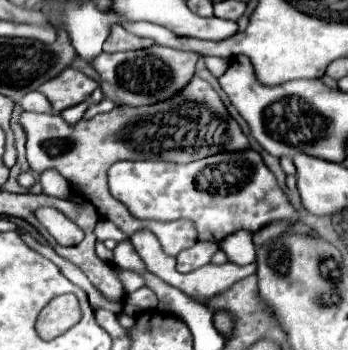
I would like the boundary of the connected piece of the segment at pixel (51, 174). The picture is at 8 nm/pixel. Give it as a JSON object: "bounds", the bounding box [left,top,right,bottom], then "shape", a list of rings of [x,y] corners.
{"bounds":[40,169,68,197],"shape":[[[46,169],[44,173],[40,173],[40,185],[42,185],[42,191],[52,195],[52,197],[66,197],[68,189],[68,181],[56,171],[56,169]]]}

